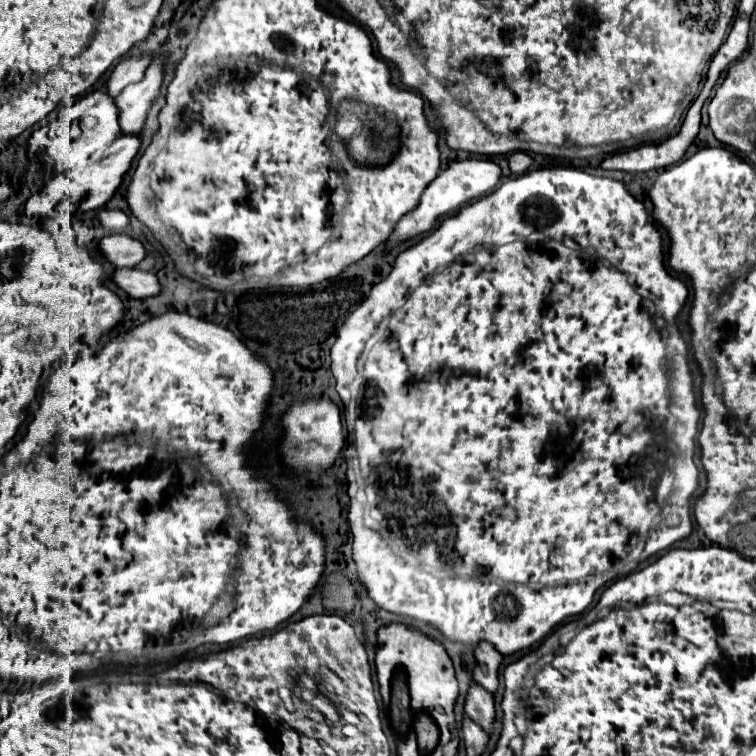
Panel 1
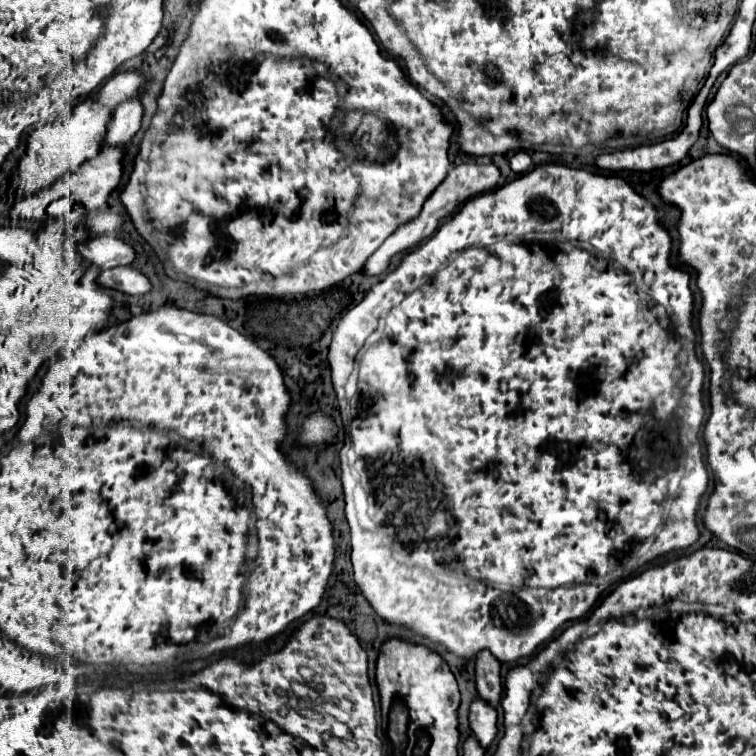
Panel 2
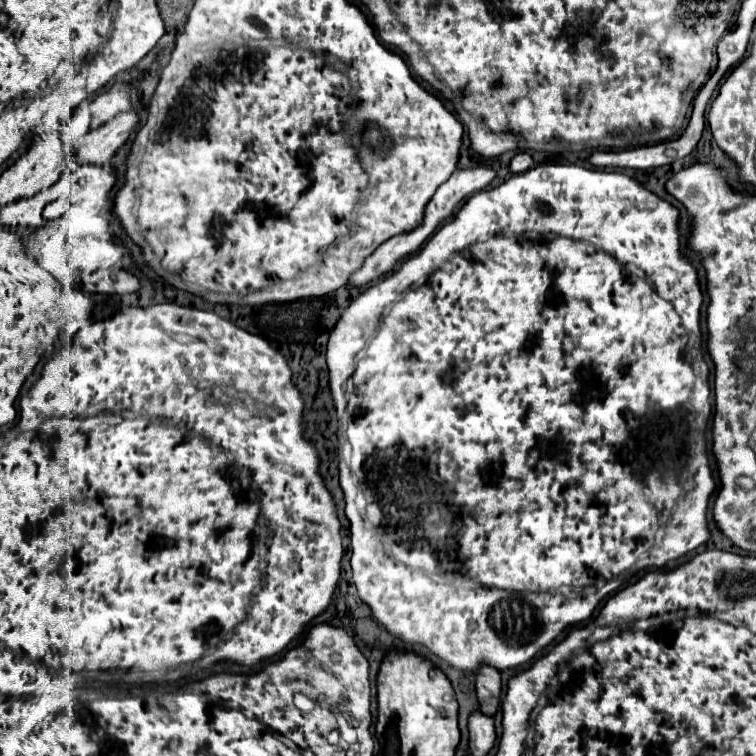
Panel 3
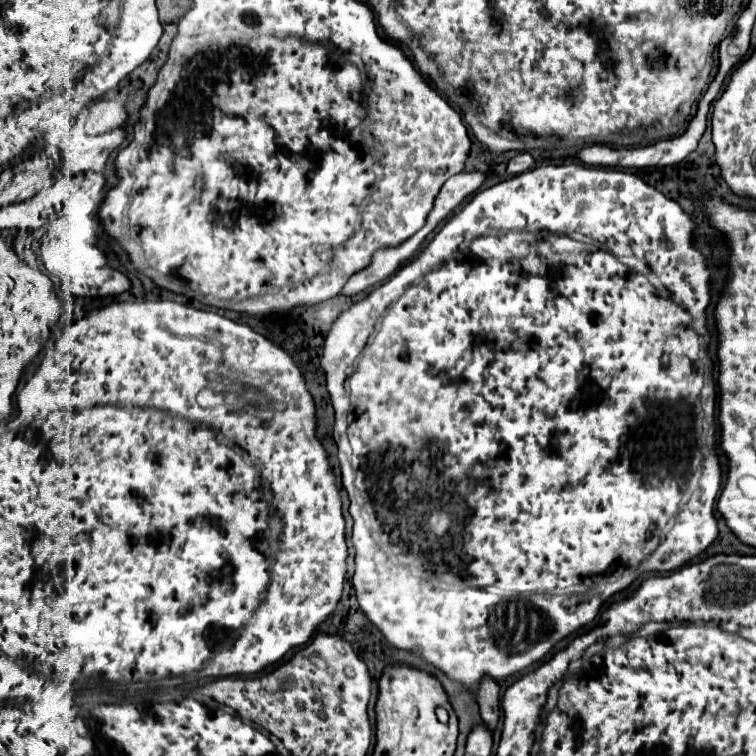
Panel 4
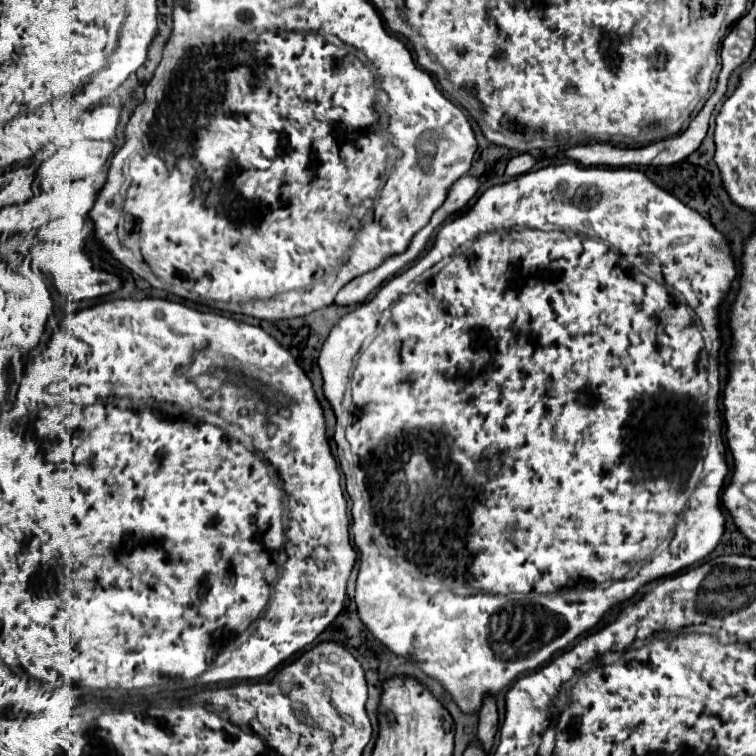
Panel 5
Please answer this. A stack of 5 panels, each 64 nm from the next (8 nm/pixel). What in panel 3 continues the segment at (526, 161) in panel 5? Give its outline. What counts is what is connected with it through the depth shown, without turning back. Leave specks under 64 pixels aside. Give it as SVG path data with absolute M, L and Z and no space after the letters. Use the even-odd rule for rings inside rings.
M518 152L514 158L512 158L512 162L510 162L510 170L512 172L516 172L516 174L520 174L520 172L526 172L528 168L532 168L532 156L530 154L526 154L526 152Z

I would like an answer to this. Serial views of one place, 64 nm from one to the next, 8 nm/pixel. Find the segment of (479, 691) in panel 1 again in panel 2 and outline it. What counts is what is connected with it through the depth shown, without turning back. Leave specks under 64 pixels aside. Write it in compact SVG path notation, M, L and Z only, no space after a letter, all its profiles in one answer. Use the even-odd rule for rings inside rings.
M480 696L470 704L470 730L486 748L496 736L496 710L490 704L484 704Z

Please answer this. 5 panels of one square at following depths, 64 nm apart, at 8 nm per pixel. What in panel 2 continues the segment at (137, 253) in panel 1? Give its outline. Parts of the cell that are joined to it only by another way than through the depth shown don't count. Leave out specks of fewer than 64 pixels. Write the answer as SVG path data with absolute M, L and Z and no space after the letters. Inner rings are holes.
M114 234L96 236L96 238L88 240L80 248L80 254L88 262L92 262L104 270L114 268L114 266L130 266L136 260L136 250L128 242L124 242L122 238L118 238Z

